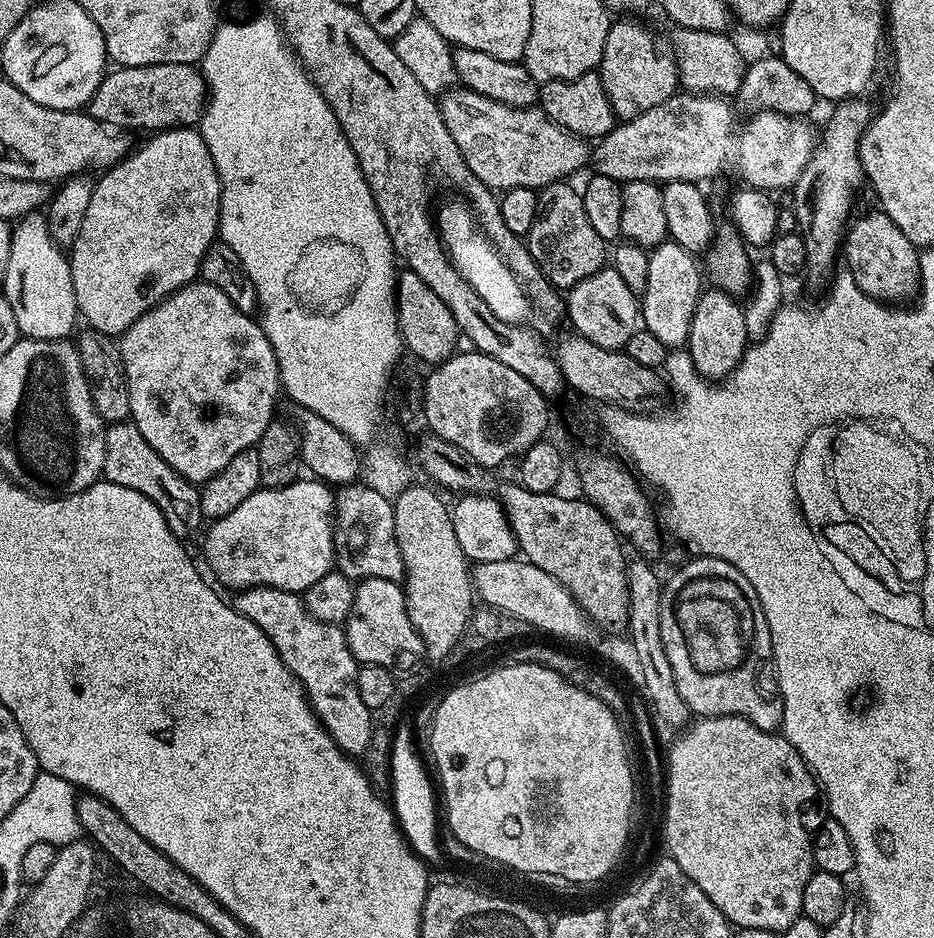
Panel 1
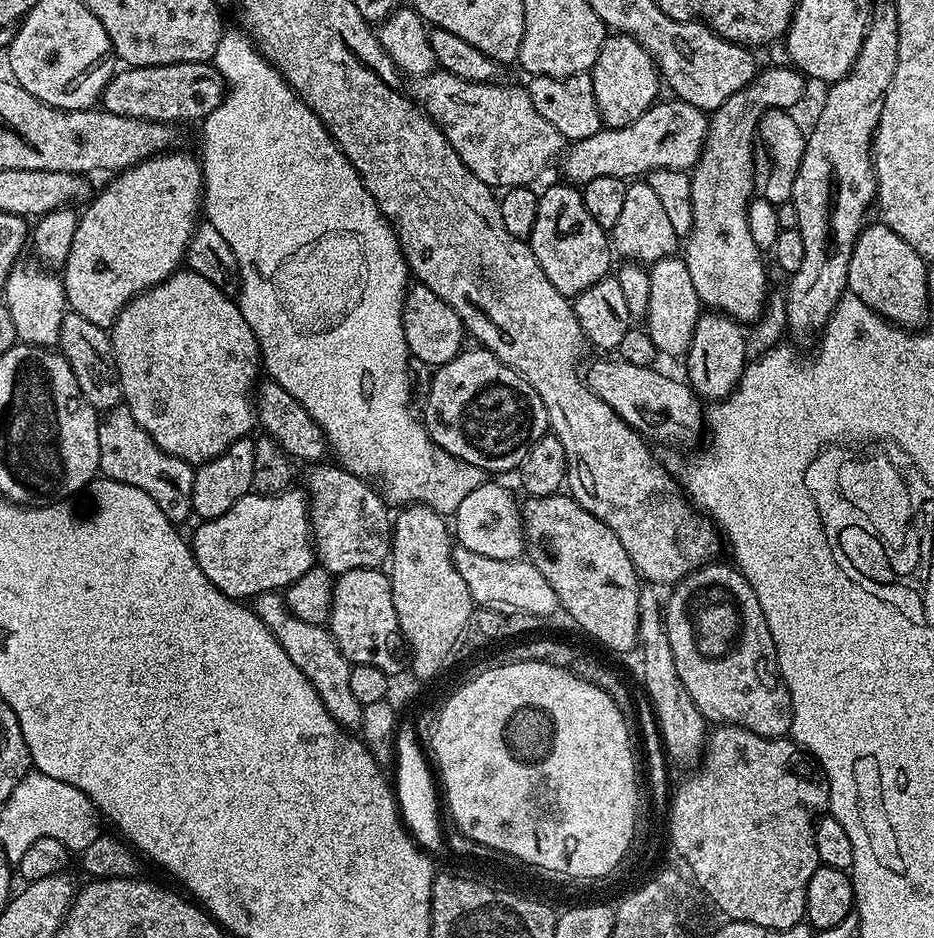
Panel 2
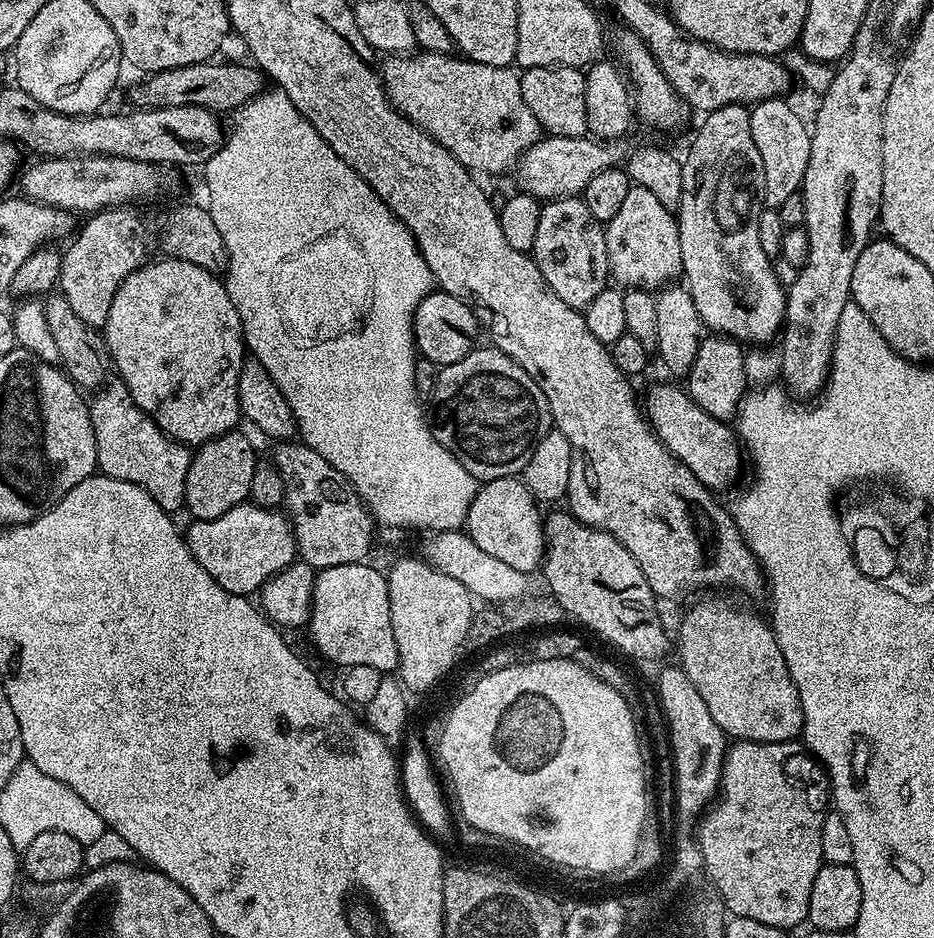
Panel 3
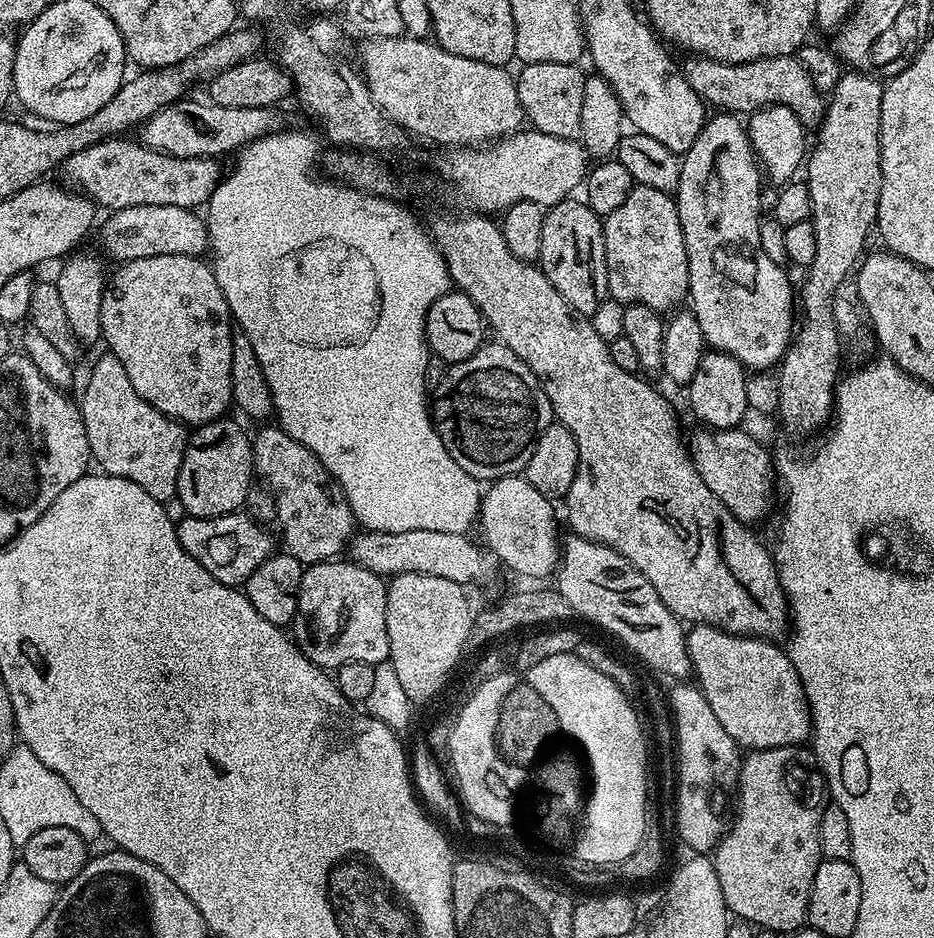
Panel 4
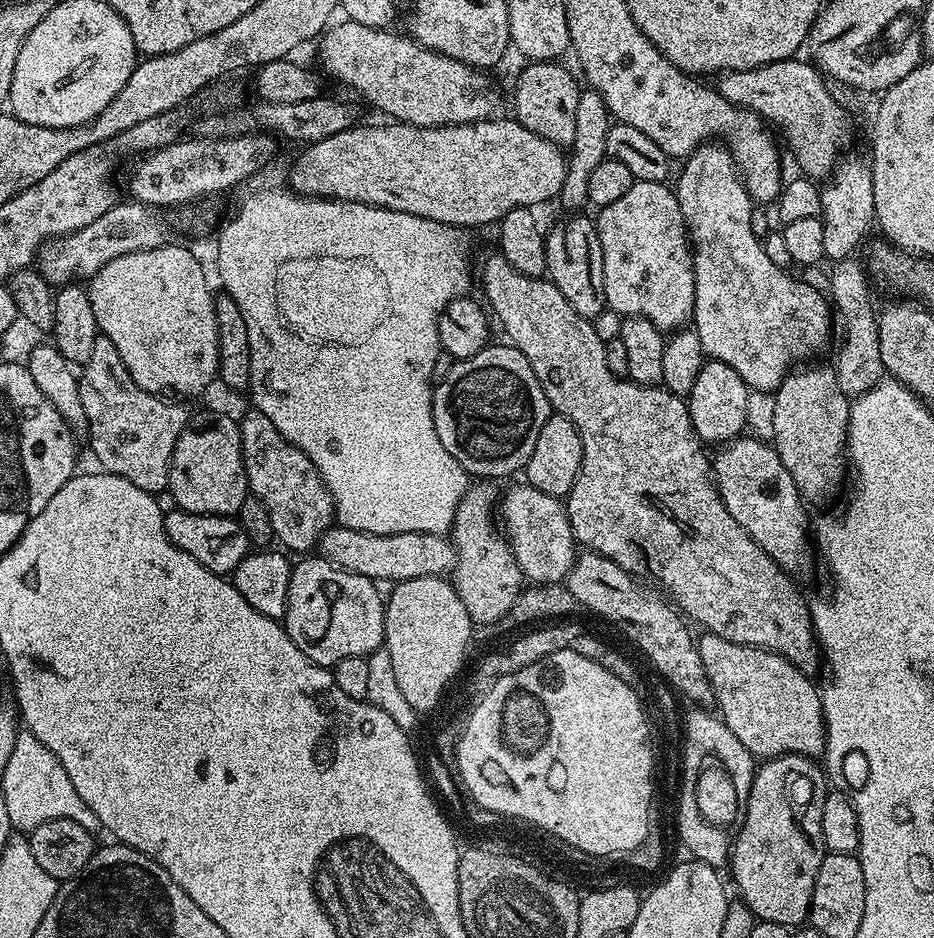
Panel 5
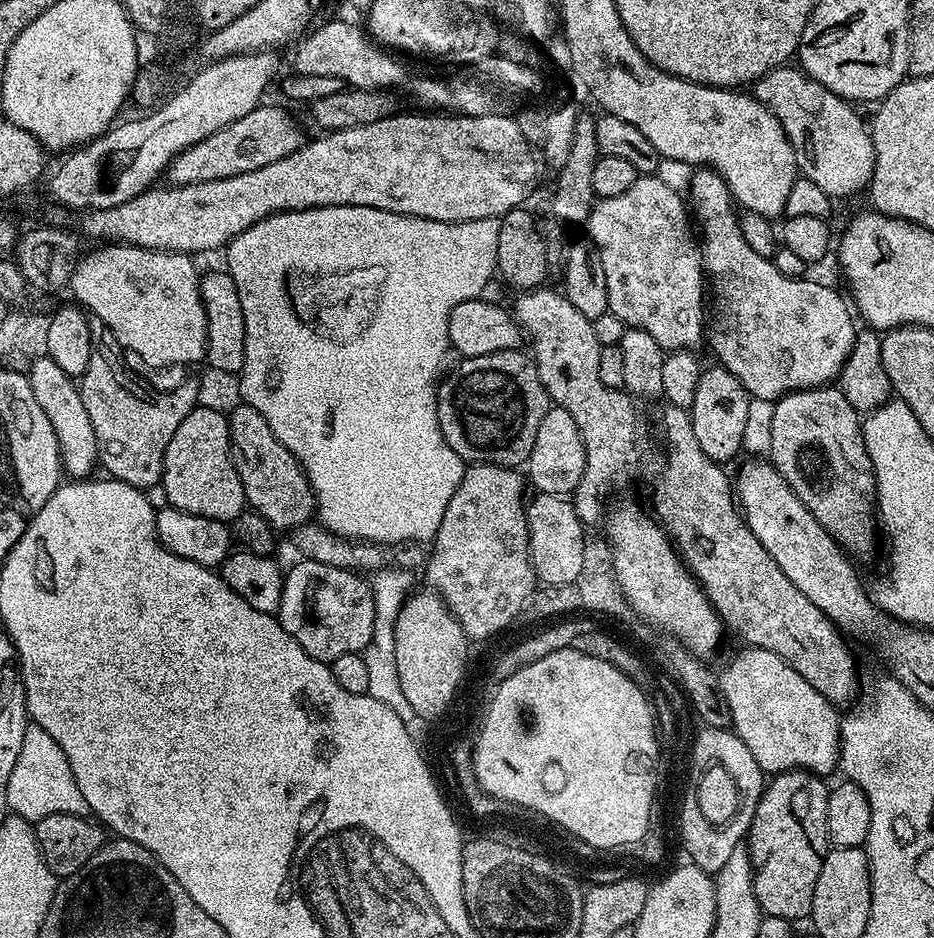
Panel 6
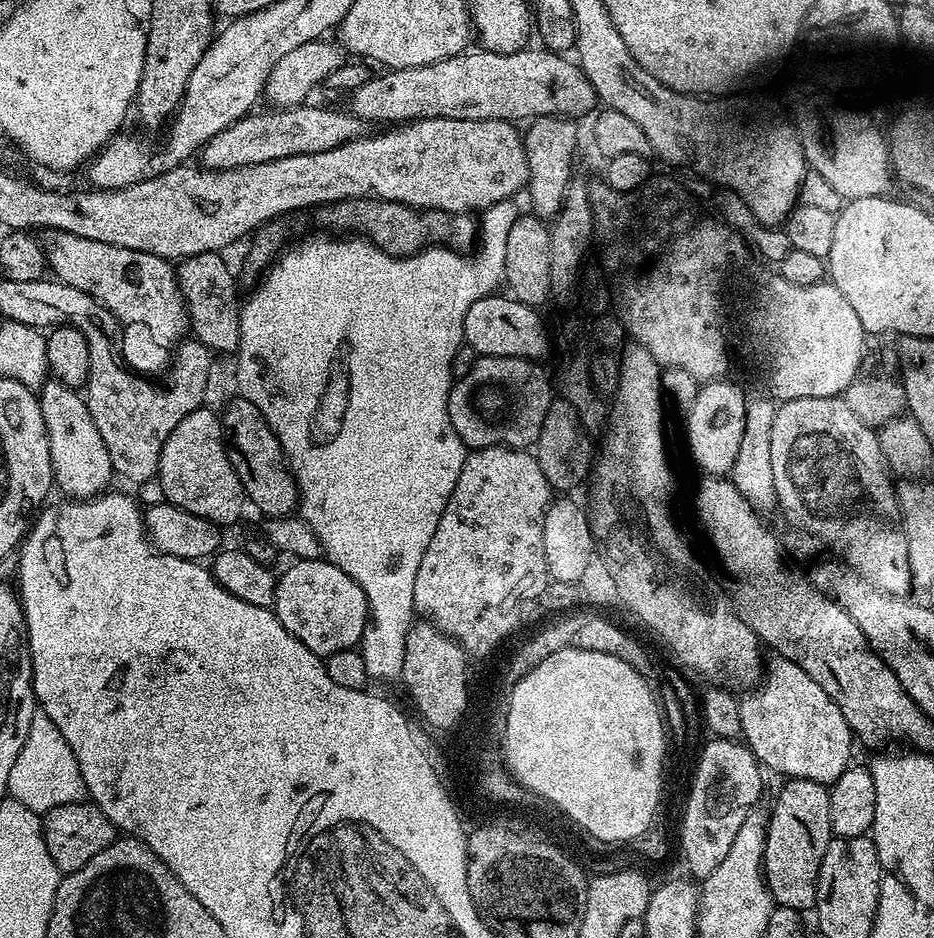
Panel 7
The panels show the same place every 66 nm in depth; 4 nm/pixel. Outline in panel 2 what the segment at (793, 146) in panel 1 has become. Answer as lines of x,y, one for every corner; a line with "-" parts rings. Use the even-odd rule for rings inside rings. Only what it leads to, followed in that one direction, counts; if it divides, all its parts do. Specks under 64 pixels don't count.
667,99
653,104
646,114
642,114
642,118
638,118
638,122
630,126
601,127
598,134
575,141
563,157
563,179
573,185
583,186
594,178
618,178
628,182
633,178
647,177
649,172
659,168
679,172
691,170
704,149
709,117
685,100

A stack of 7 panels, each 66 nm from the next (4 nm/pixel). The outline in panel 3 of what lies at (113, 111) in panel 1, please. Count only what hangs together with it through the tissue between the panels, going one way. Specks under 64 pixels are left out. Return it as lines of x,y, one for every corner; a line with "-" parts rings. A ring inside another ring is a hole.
216,63
191,64
151,73
131,88
128,94
129,100
133,103
131,105
137,109
196,105
217,114
230,114
260,95
265,89
266,78
255,65

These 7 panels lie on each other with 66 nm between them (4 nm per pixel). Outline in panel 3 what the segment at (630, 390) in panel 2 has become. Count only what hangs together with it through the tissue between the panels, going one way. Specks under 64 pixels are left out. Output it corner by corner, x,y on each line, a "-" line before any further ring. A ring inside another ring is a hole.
652,384
648,393
642,396
642,411
652,426
652,431
684,465
689,468
700,482
709,488
724,486
728,480
734,479
740,472
740,456
742,460
742,444
737,433
728,429
729,425
723,420
715,420
702,406
698,406
683,387
675,388
672,384

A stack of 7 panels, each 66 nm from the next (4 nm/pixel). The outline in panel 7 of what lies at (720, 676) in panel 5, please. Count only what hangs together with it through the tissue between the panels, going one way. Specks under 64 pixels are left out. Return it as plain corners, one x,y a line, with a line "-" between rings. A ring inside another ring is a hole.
779,658
773,661
769,668
767,665
758,687
749,691
745,695
748,696
745,700
739,701
739,735
746,747
756,756
756,763
767,771
769,768
770,771
777,772
780,778
809,780
811,784
830,786
853,763
852,728
846,722
846,718
842,718
834,701
797,664

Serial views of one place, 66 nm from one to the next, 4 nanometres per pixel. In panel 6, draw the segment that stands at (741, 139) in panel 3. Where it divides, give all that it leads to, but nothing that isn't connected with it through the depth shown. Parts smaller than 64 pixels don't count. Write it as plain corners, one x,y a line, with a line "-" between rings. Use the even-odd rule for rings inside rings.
703,166
693,172
696,173
692,176
690,212
698,225
698,236
702,241
703,275
710,289
710,323
706,328
706,344
720,359
717,360
719,367
734,374
734,378
738,378
738,382
742,382
748,391
749,397
757,400
775,402
790,392
831,385
839,377
851,353
858,329
849,301
844,301
834,289
816,280
782,274
769,257
757,254
742,236
732,191
724,179
711,168

